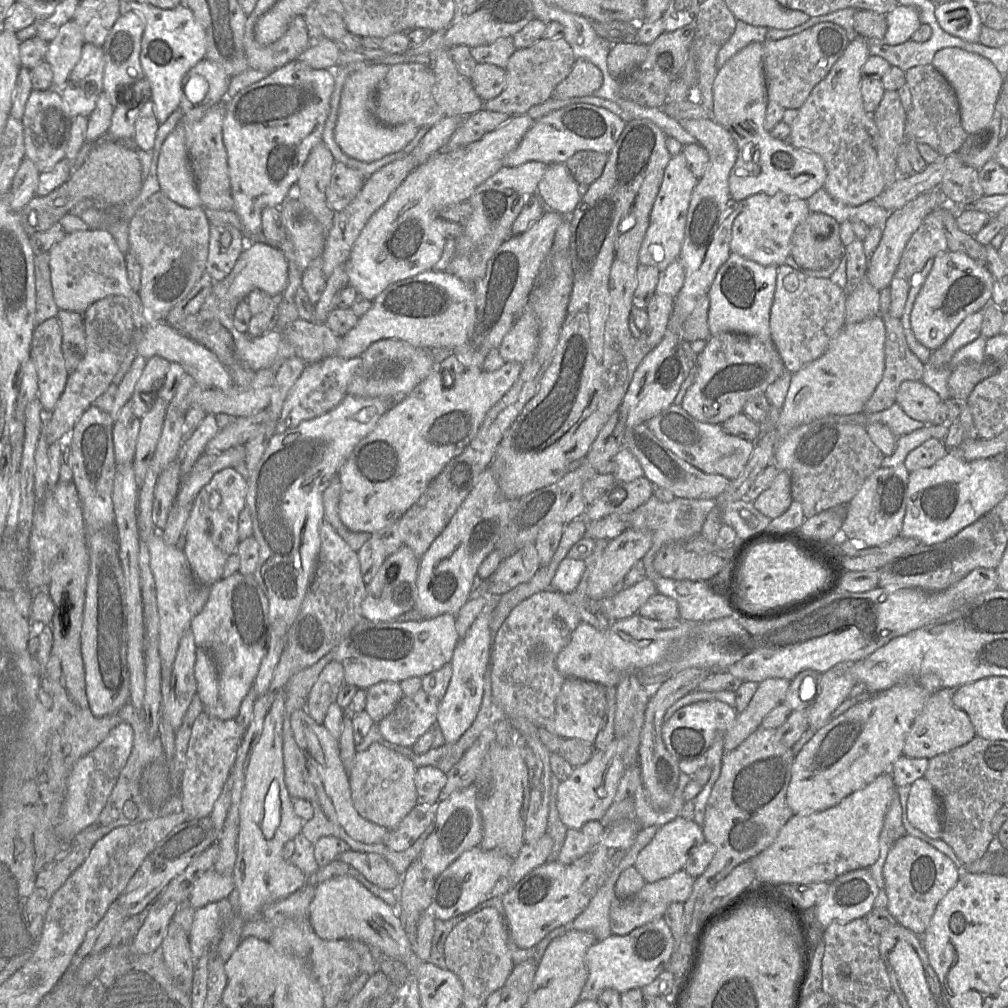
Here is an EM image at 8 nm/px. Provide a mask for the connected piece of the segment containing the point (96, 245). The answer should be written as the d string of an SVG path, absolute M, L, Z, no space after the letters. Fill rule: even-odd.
M105 227L68 233L49 253L53 297L59 309L83 314L100 299L109 295L122 295L129 300L135 329L144 330L153 323L139 295L130 287L125 257Z

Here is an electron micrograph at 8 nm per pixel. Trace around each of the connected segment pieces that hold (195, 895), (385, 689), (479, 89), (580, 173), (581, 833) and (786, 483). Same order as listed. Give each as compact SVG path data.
M214 869L206 871L193 884L187 902L195 909L228 898L235 889L231 875L222 875Z
M382 681L365 690L365 711L375 723L389 715L403 696L400 683L393 681Z
M488 63L477 64L470 77L470 82L478 97L486 102L503 91L505 70Z
M582 150L569 157L564 165L578 184L590 185L601 176L607 159L608 154Z
M591 820L580 828L568 828L557 861L570 864L593 849L601 840L606 827L599 820Z
M779 471L769 488L753 504L762 514L774 519L786 512L792 501L791 474L789 471Z

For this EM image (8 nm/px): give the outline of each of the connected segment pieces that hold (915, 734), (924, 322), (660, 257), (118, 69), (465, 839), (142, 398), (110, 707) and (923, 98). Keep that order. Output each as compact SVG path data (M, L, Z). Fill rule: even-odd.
M942 688L929 696L906 735L903 755L909 758L931 759L967 744L976 736L968 715L954 706L953 691L954 689Z
M961 252L938 254L911 310L910 326L915 338L930 351L937 350L968 315L991 301L992 292L993 277L985 265Z
M680 152L672 156L665 168L663 180L650 213L649 226L641 243L638 254L640 264L654 266L662 271L674 260L680 259L687 212L697 182L698 179L687 167L684 154Z
M125 10L117 18L102 48L105 58L103 91L113 107L122 104L122 92L144 77L140 63L141 40L144 32L144 19L133 10Z
M474 783L440 800L435 807L434 822L434 830L424 843L419 859L429 872L437 877L463 852L480 845L483 834L482 821Z
M153 356L146 360L130 399L132 412L137 418L141 419L155 404L170 364L168 360L160 356Z
M96 406L82 414L71 431L69 464L80 498L86 526L89 571L86 581L83 625L80 644L86 696L92 714L111 715L130 699L130 676L127 663L125 582L119 557L119 543L113 510L112 491L116 463L110 415Z
M932 64L908 69L905 81L912 98L911 108L906 114L905 138L929 145L940 157L957 152L968 134L961 124L960 105L953 87Z

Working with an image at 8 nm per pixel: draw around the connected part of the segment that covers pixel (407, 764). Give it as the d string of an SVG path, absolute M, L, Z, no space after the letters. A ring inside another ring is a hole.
M373 743L366 750L356 752L349 772L355 809L363 818L386 829L394 829L417 805L416 771L417 767L410 759L380 743Z

